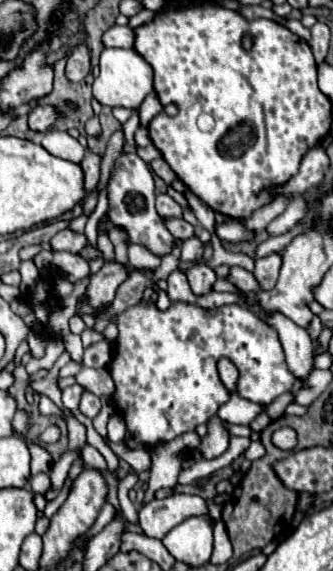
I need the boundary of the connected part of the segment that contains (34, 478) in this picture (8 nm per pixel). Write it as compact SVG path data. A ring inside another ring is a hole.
M47 473L31 475L29 483L31 483L31 489L33 489L35 493L39 493L39 495L43 495L43 493L49 489L49 485L51 485L51 481L49 481L49 475L47 475Z

